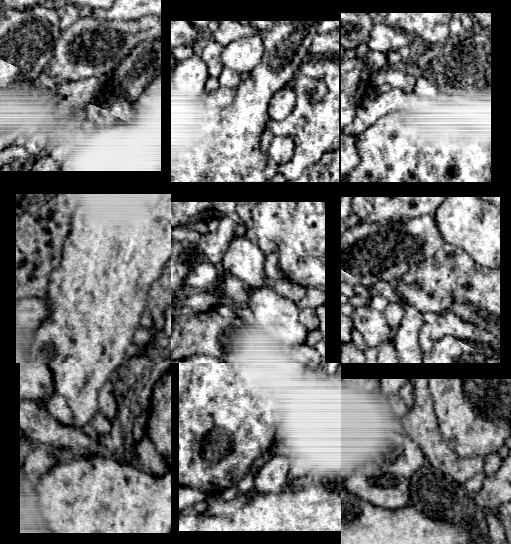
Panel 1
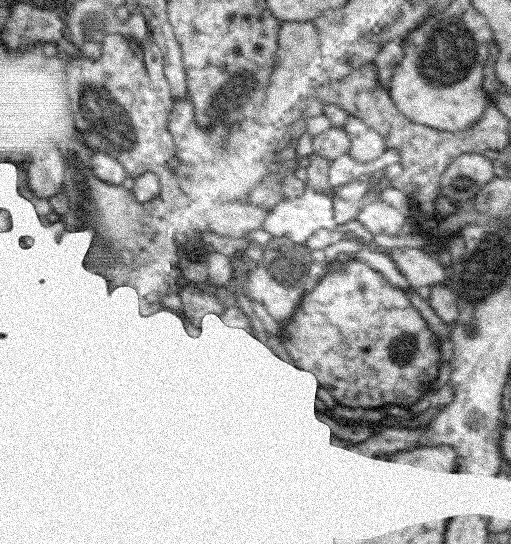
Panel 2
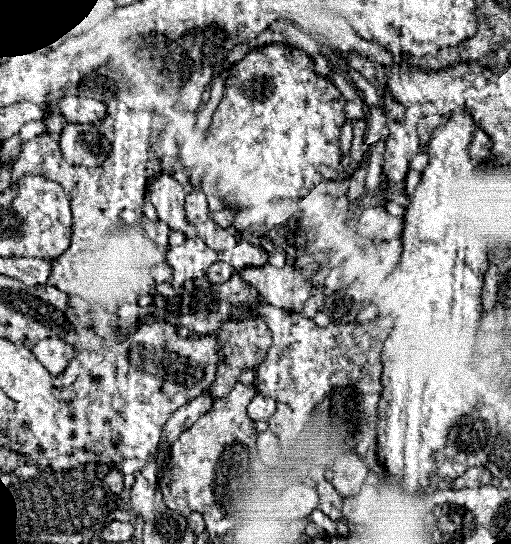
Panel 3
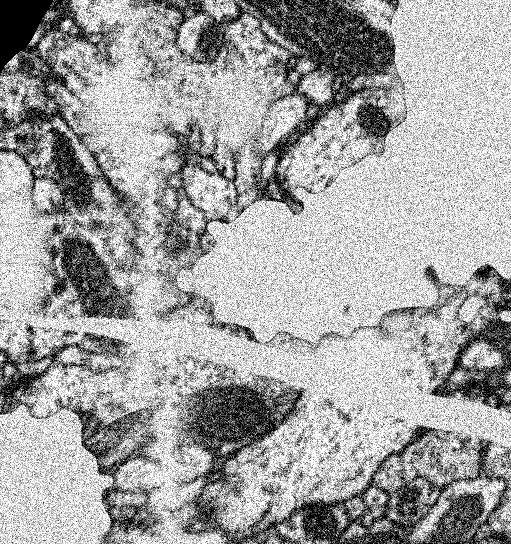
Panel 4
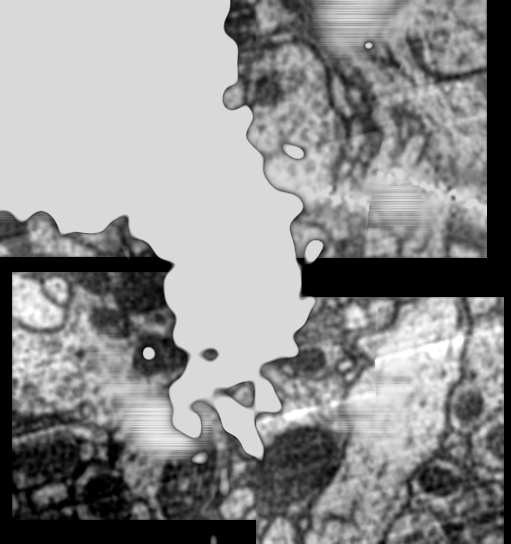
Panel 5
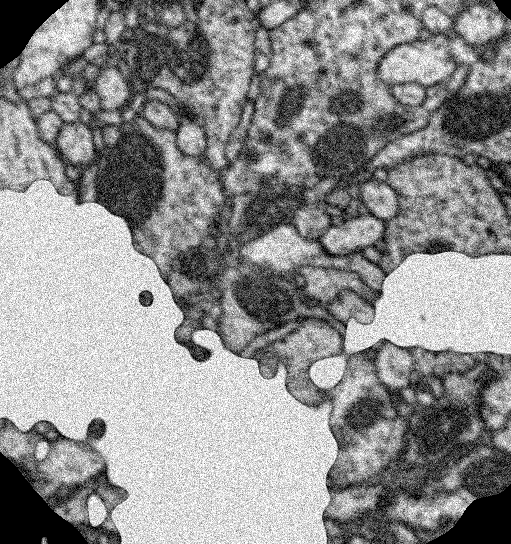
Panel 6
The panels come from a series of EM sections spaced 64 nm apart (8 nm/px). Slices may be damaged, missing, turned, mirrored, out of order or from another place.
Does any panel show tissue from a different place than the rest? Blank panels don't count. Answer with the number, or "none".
none

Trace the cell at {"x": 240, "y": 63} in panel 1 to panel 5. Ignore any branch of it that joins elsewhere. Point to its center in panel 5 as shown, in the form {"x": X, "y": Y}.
{"x": 234, "y": 503}

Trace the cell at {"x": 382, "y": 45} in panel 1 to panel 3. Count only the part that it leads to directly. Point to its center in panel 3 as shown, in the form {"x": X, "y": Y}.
{"x": 116, "y": 533}

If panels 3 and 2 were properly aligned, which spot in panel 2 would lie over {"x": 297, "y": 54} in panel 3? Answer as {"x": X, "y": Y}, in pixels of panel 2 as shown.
{"x": 413, "y": 394}

